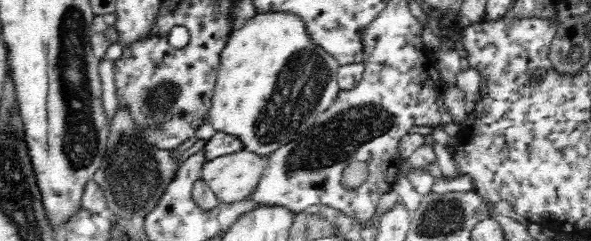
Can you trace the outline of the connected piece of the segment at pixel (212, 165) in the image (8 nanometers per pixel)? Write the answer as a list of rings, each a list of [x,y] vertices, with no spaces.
[[[245,149],[227,155],[219,155],[203,164],[201,179],[218,200],[235,203],[249,195],[263,175],[265,159]]]

